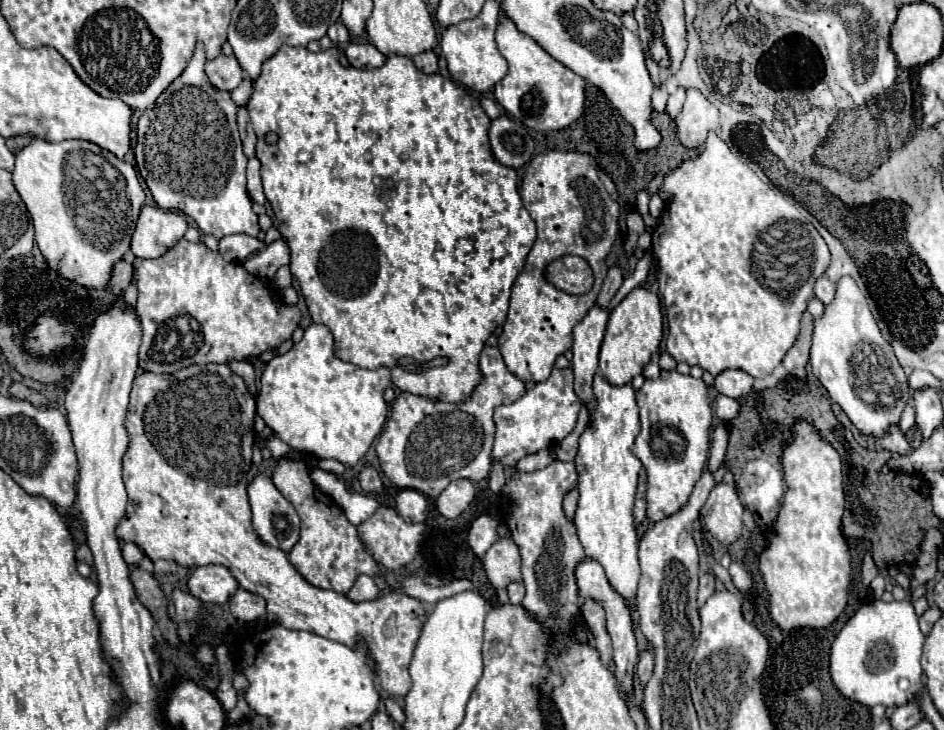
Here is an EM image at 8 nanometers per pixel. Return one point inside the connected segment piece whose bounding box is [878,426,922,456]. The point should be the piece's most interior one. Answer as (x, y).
(895, 442)

